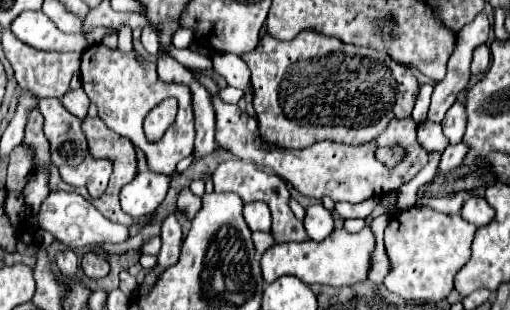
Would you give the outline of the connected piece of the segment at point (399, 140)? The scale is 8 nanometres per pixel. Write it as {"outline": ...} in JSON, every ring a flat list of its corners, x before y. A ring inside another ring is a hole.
{"outline":[[199,76,199,82,203,82,207,86,207,90,211,90,211,96,215,102,215,114,217,114,215,142,217,142,217,146,235,154,241,160,249,160,261,168,273,170,279,178,289,182,303,196,317,198,317,200,321,200,323,196,329,196,335,202,353,202,353,204,363,202,371,196,381,196,391,190,397,190,401,184,409,182,427,164,427,152,417,144,417,138,415,138,417,128,411,118,395,120,383,132,383,146,399,144,405,150,405,158,393,168,387,168,383,162,379,162,375,158,377,144,373,144,373,146,343,146,343,144,335,144,335,142,321,142,321,144,315,144,315,146,309,146,303,150,283,150,277,146,265,146,259,140,259,136,255,134,255,130,257,130,255,118,253,118,253,134,251,134,251,128,247,126,243,112,237,106,225,104,219,100,217,84,205,76]]}

